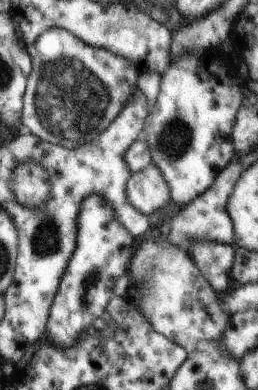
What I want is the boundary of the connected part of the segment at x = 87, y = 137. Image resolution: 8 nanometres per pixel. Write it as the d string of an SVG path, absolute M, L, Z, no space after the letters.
M62 28L44 31L29 51L32 71L24 94L22 123L32 135L68 149L96 141L119 117L139 83L140 73L131 60L92 47Z

